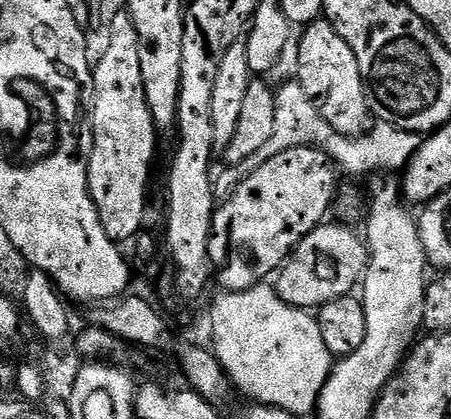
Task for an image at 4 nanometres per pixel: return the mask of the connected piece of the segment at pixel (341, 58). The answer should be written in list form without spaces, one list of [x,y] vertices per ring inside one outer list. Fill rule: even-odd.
[[[324,17],[309,24],[300,36],[299,73],[296,82],[303,85],[307,97],[311,97],[327,125],[344,135],[364,135],[371,126],[371,99],[351,45],[343,41],[336,26]]]

